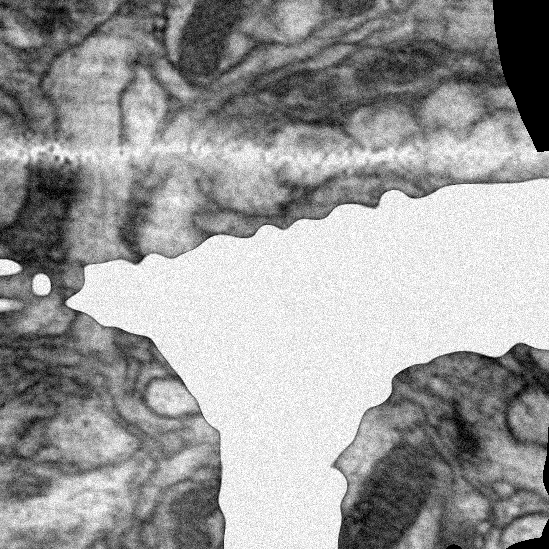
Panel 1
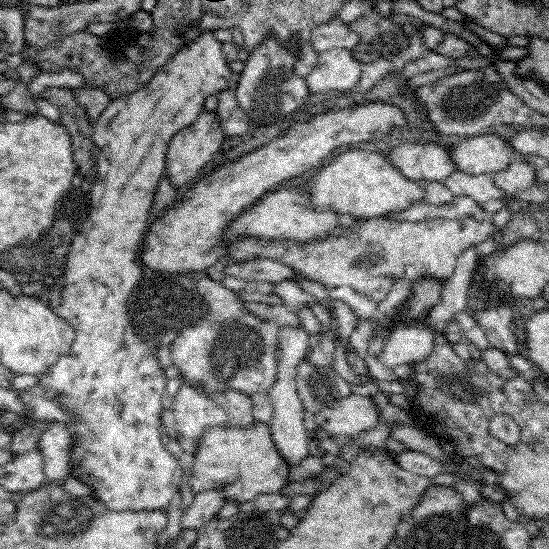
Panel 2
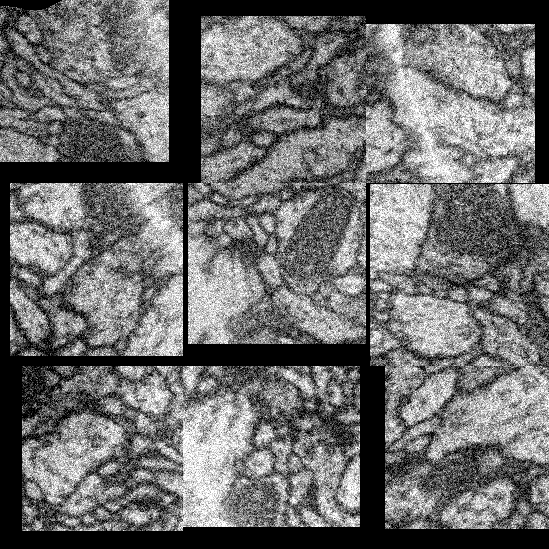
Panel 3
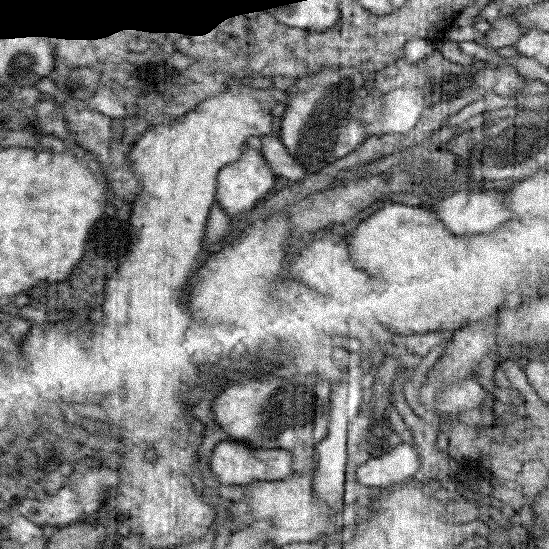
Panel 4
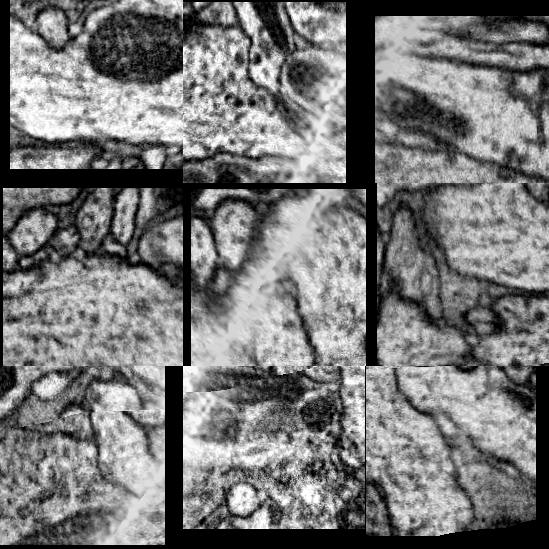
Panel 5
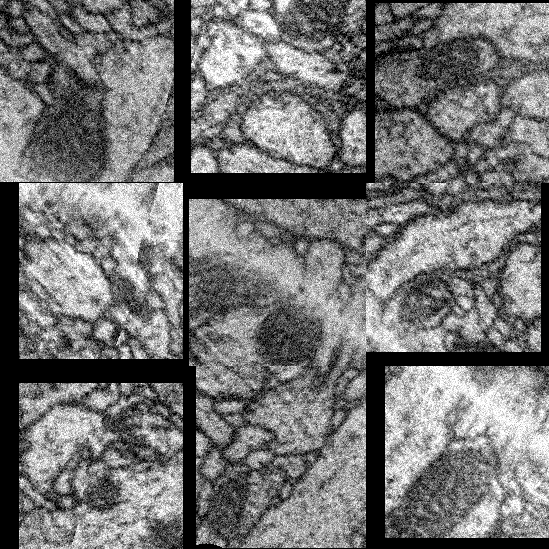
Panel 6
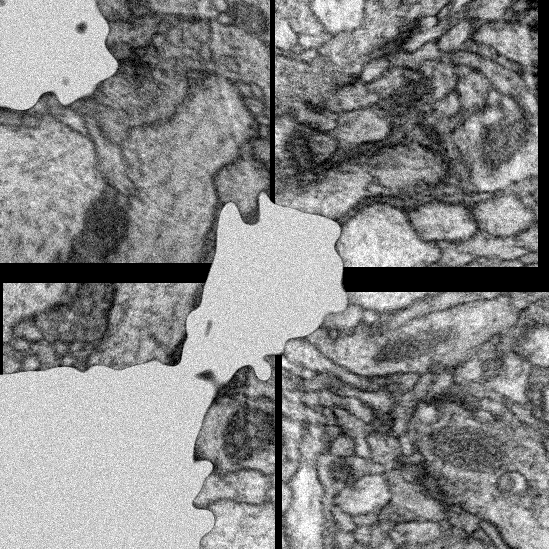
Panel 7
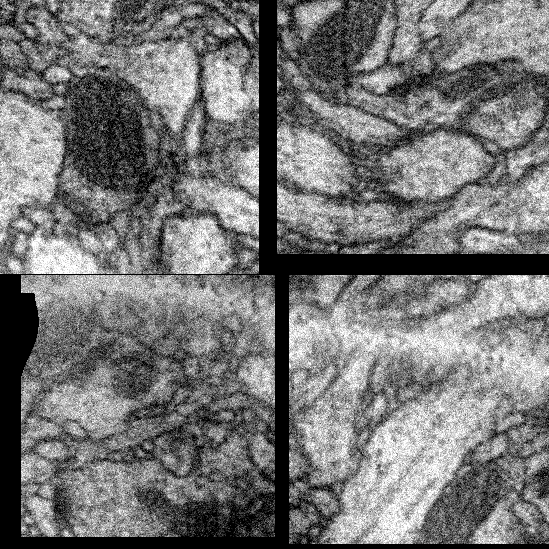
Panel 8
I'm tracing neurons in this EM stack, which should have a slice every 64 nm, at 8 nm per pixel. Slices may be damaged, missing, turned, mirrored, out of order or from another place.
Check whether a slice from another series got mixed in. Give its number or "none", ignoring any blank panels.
5

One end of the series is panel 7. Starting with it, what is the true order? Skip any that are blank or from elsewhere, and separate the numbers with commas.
7, 2, 4, 1, 6, 3, 8

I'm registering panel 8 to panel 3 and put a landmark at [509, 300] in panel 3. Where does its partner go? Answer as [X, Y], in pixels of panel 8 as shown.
[136, 255]

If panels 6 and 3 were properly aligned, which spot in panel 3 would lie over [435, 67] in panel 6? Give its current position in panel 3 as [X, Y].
[444, 476]

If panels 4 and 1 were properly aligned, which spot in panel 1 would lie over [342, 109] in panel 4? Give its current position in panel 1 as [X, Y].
[219, 21]

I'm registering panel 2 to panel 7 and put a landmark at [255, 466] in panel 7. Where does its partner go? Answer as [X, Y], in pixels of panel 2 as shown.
[239, 386]

